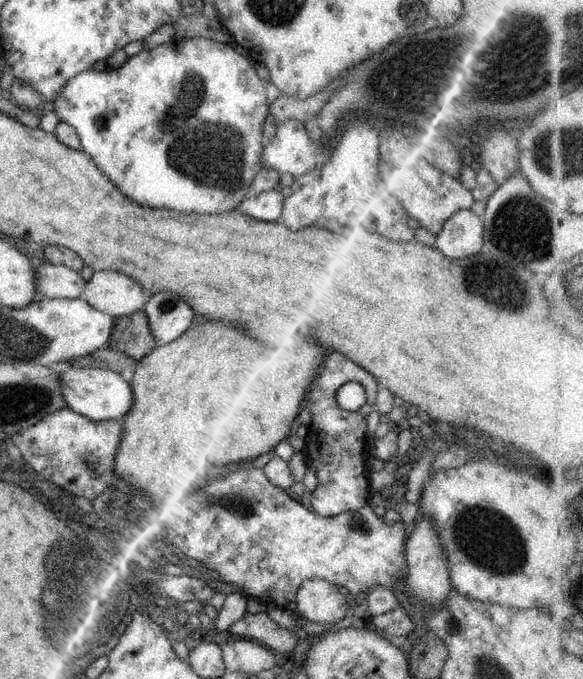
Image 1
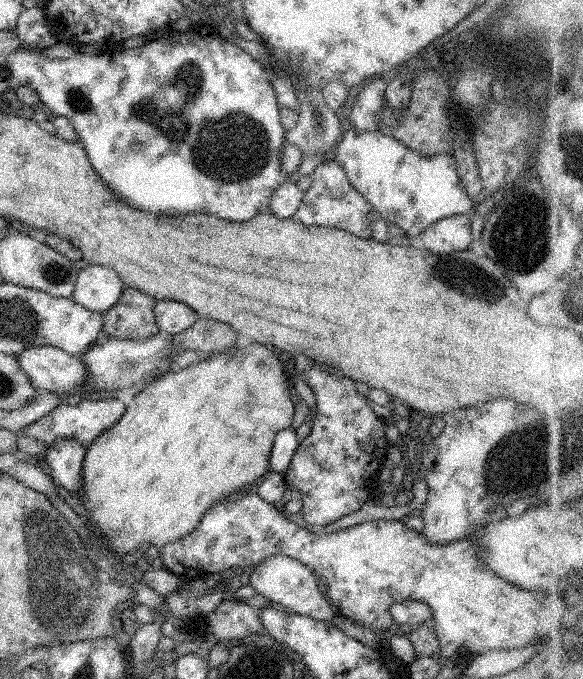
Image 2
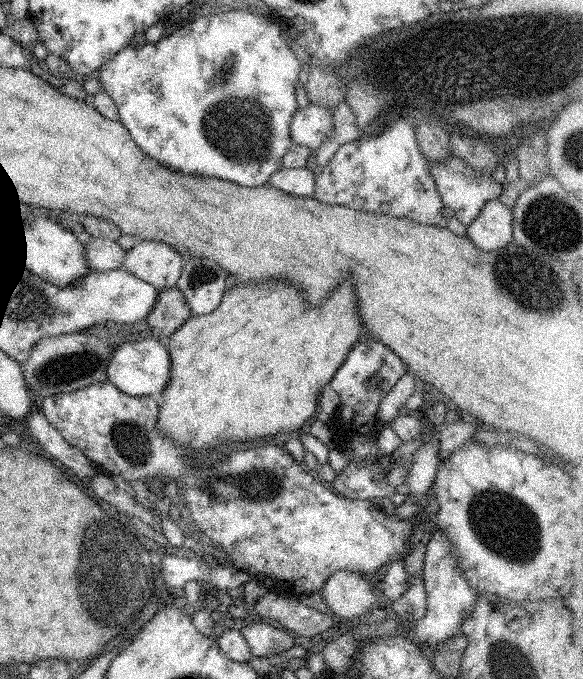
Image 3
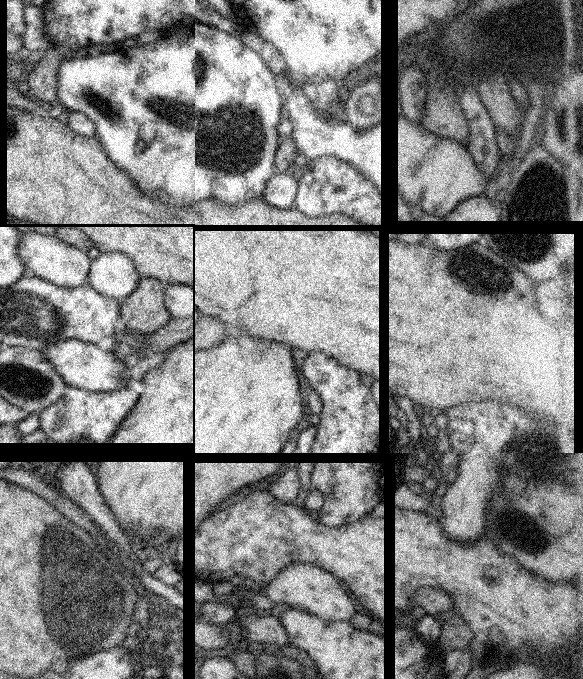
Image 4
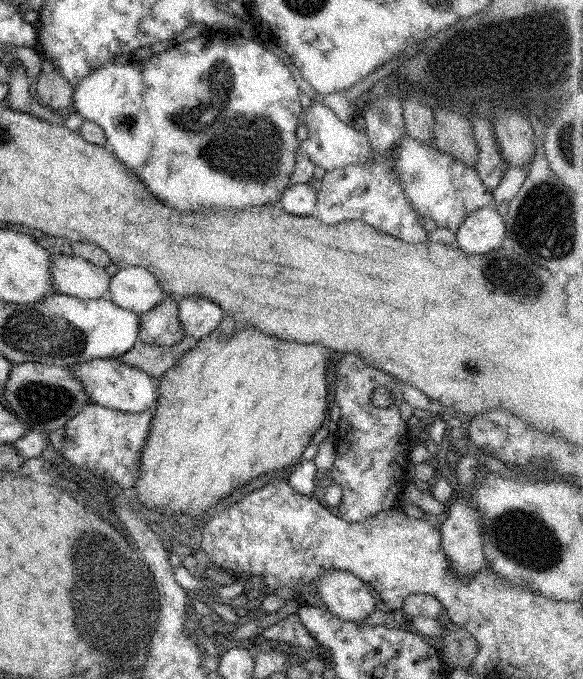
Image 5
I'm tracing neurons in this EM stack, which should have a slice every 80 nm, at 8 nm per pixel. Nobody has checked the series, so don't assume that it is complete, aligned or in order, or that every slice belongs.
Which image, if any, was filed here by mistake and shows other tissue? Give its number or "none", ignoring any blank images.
none

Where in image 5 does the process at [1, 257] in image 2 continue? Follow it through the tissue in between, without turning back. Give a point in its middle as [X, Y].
[71, 276]

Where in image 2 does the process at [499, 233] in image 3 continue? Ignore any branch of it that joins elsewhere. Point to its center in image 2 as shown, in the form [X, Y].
[452, 235]

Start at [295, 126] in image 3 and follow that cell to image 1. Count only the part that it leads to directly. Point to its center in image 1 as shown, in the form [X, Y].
[292, 152]

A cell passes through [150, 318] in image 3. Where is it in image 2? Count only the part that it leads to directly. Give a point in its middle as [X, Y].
[132, 318]

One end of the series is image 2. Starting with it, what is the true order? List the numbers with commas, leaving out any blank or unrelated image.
2, 4, 5, 1, 3

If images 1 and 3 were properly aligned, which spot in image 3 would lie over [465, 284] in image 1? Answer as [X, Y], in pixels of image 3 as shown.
[494, 273]

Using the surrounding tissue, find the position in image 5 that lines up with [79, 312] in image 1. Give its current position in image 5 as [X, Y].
[110, 309]

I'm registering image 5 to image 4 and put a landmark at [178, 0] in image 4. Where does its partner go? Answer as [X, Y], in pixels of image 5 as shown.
[188, 8]

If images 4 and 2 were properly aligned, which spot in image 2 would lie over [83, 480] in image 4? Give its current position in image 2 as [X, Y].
[75, 473]

